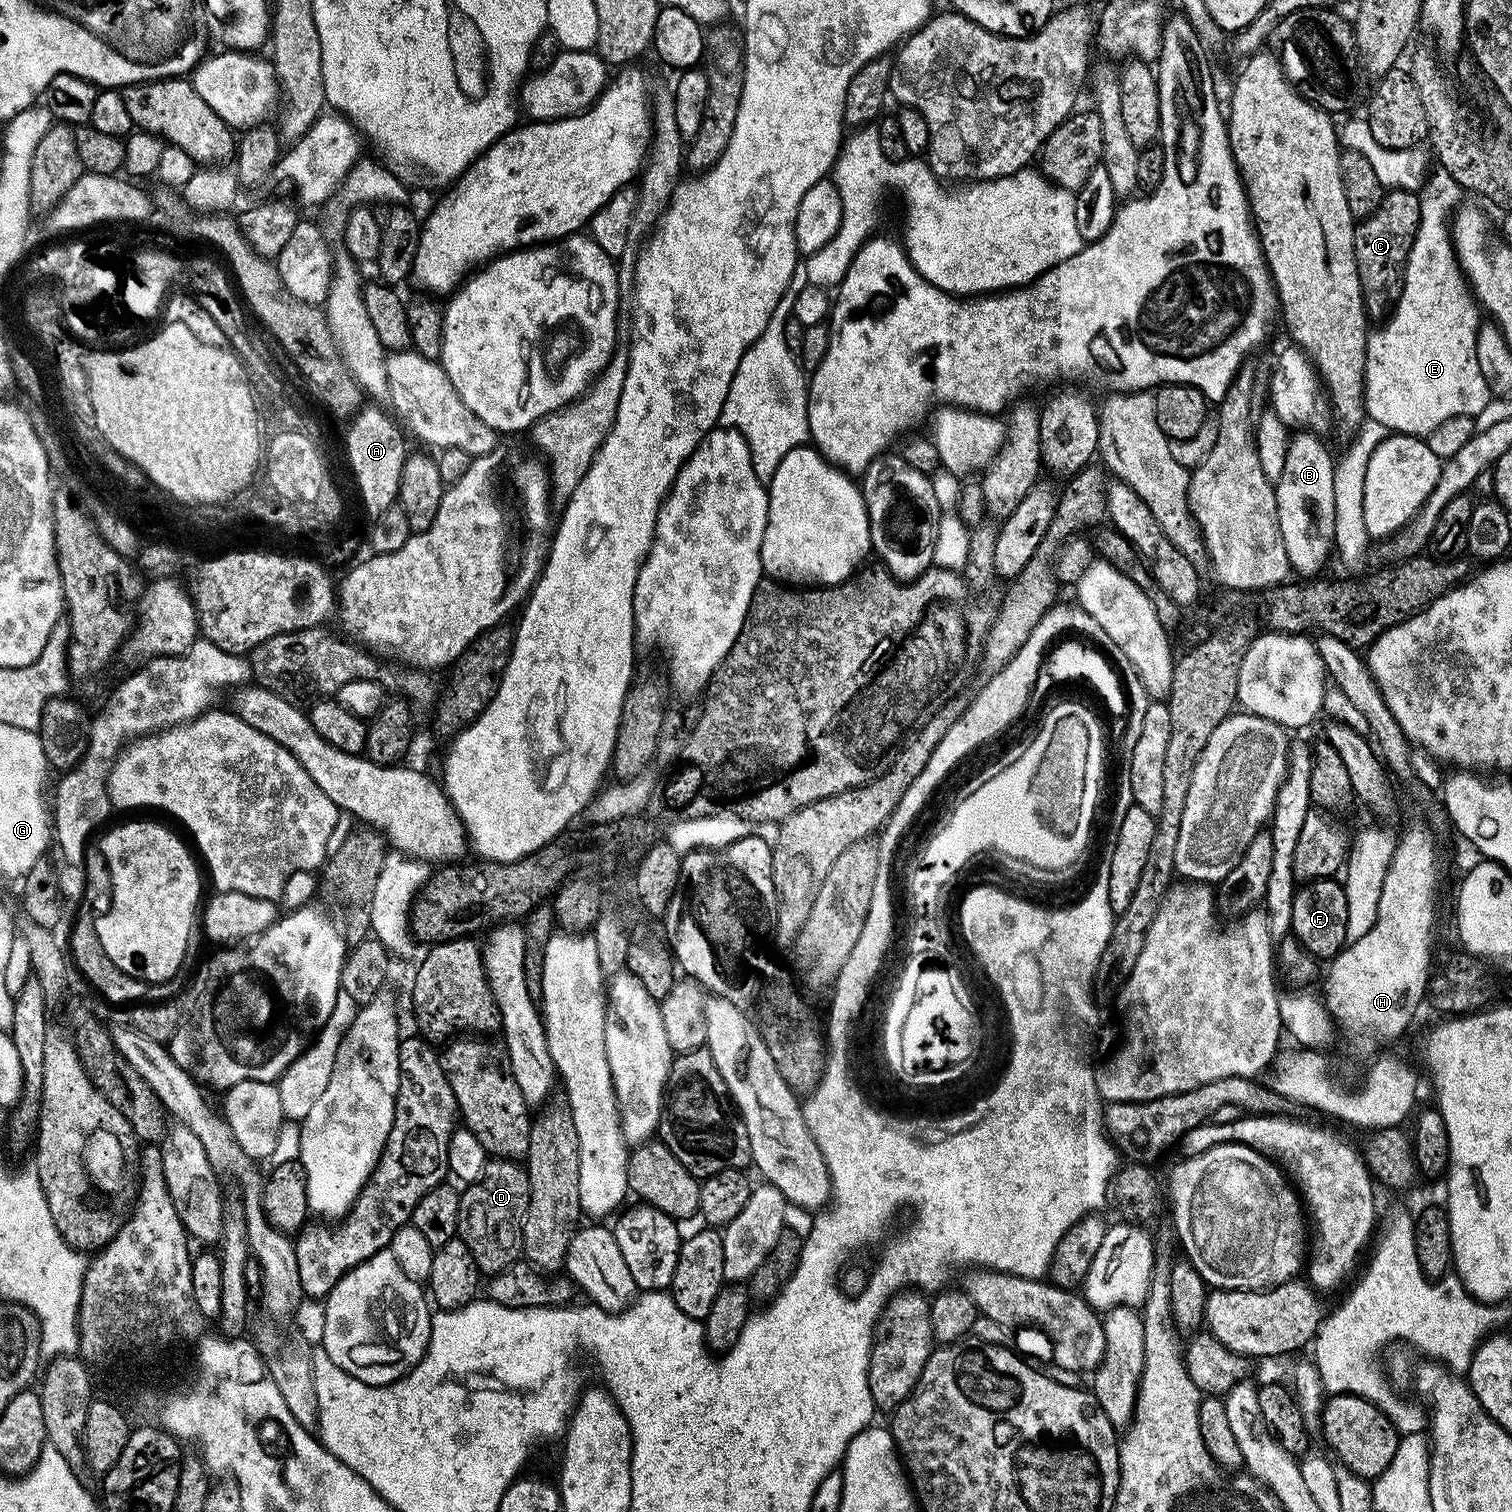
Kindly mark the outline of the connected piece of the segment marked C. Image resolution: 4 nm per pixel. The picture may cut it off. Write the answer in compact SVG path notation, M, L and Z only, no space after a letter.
M1393 188L1385 191L1380 205L1356 224L1354 246L1364 310L1373 321L1383 322L1401 303L1404 264L1420 225L1420 198L1415 191Z

